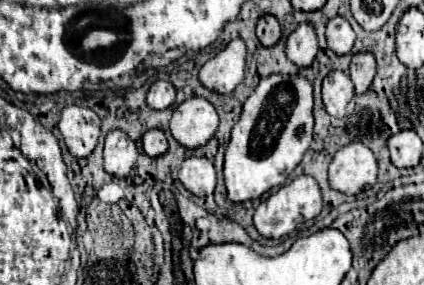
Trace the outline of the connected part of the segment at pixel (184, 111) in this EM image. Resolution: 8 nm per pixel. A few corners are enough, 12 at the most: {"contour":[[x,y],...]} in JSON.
{"contour":[[190,97],[174,109],[172,137],[186,149],[218,129],[212,103]]}

